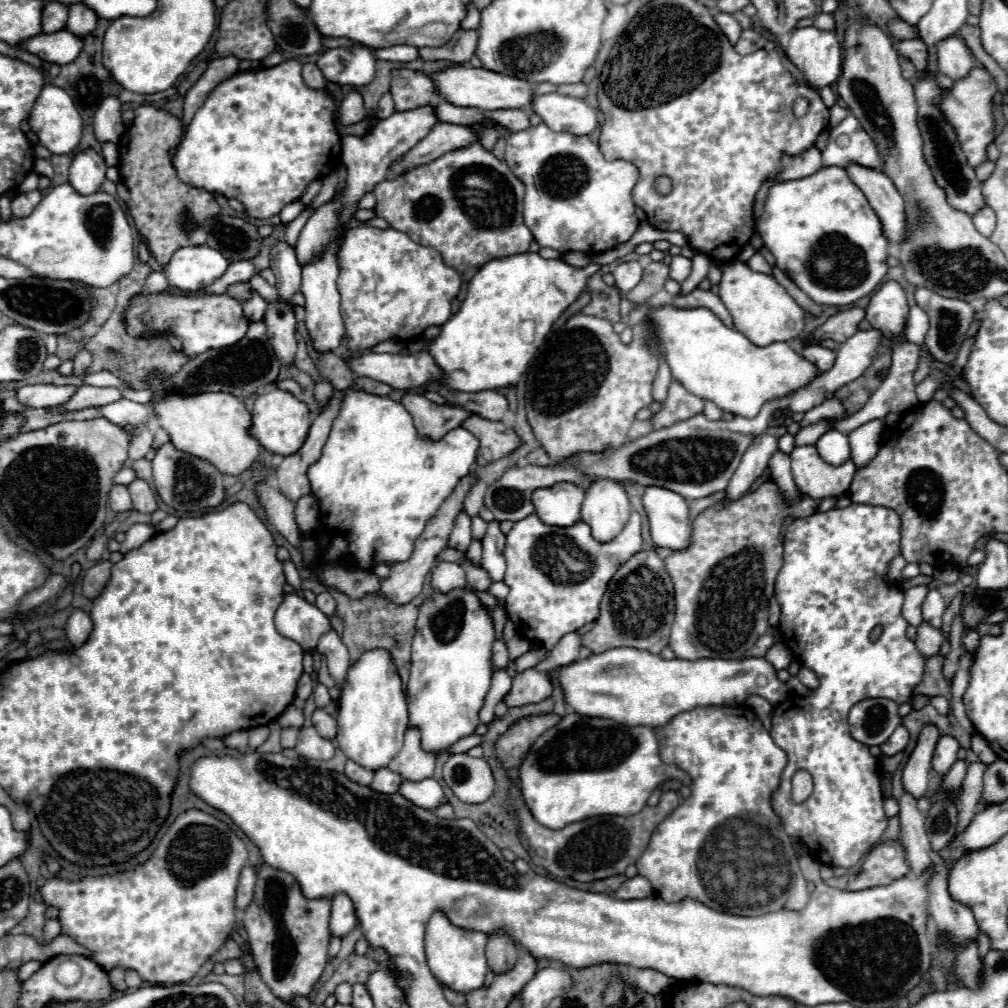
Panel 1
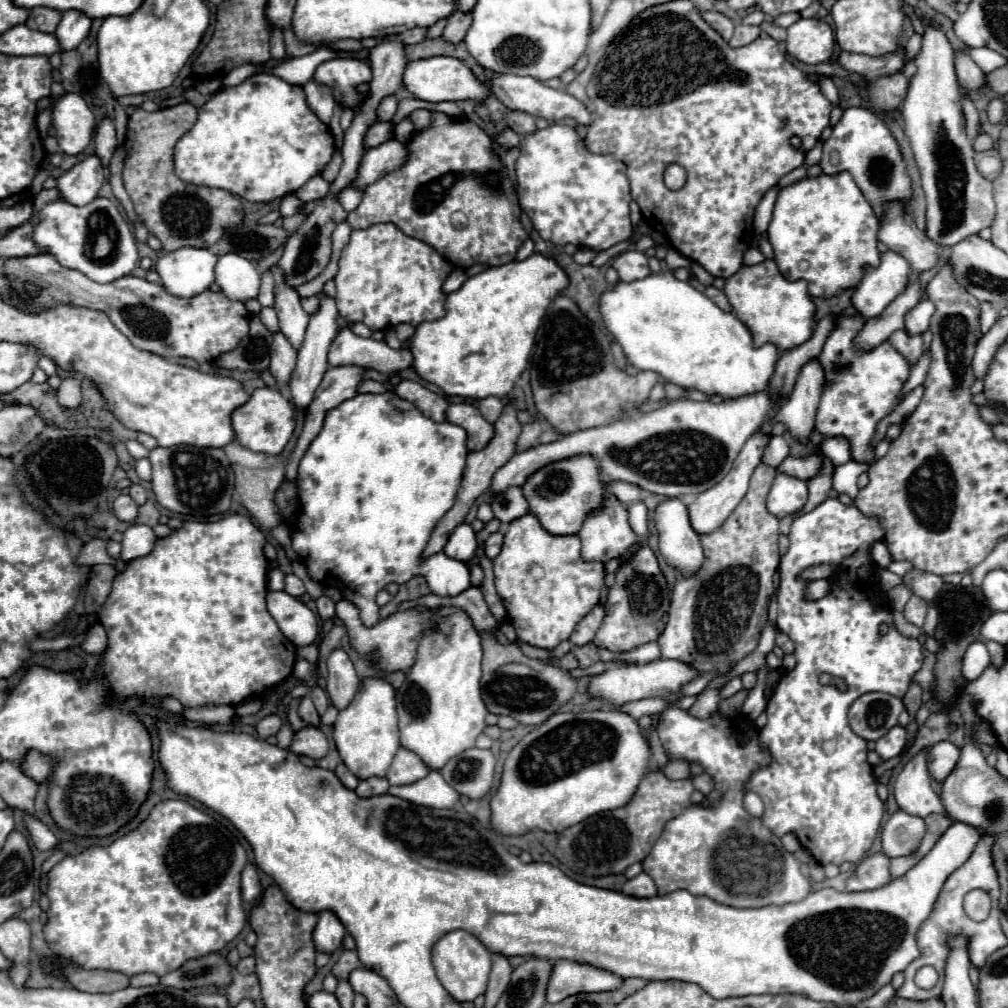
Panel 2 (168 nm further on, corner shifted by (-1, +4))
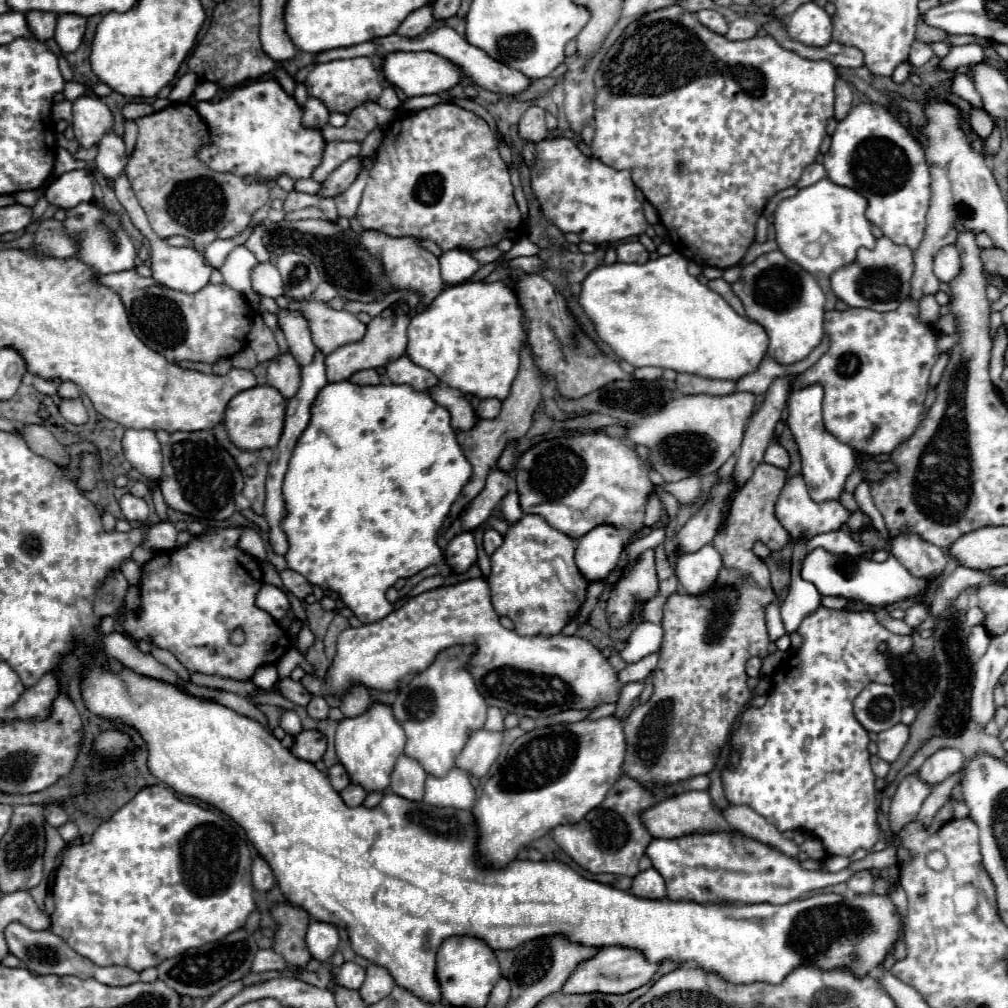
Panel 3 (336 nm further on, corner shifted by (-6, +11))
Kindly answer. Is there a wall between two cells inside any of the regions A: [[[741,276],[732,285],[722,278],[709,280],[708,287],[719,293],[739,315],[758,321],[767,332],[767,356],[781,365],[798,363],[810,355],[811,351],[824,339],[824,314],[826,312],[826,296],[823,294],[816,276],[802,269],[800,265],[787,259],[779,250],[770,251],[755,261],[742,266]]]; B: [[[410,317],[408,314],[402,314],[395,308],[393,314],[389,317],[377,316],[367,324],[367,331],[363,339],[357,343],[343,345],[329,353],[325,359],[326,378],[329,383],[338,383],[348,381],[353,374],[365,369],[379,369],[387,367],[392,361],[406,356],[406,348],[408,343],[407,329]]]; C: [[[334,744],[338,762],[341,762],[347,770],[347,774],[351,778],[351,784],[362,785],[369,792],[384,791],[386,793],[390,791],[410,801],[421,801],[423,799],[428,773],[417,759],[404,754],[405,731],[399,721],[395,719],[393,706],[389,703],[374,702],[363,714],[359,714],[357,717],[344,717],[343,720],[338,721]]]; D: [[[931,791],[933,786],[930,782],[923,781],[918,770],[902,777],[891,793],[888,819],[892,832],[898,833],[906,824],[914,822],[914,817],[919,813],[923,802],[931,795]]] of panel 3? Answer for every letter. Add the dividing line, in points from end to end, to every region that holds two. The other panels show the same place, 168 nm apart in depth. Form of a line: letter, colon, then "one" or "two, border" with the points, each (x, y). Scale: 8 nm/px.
A: two, border (732, 285), (731, 288), (734, 294), (742, 303), (744, 314)
B: one
C: two, border (403, 754), (396, 760), (391, 769), (389, 790)
D: one

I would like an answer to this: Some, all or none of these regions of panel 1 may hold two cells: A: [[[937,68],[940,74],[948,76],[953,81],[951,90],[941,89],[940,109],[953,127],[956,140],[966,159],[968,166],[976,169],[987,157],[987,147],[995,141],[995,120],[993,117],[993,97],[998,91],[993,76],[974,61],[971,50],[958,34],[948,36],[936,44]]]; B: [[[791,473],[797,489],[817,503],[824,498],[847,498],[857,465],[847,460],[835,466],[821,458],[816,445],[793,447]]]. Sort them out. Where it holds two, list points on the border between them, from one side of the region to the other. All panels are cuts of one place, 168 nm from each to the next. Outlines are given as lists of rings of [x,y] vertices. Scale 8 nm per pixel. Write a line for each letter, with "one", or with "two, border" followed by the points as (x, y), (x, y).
A: two, border (977, 64), (963, 77), (956, 78), (953, 81)
B: one

